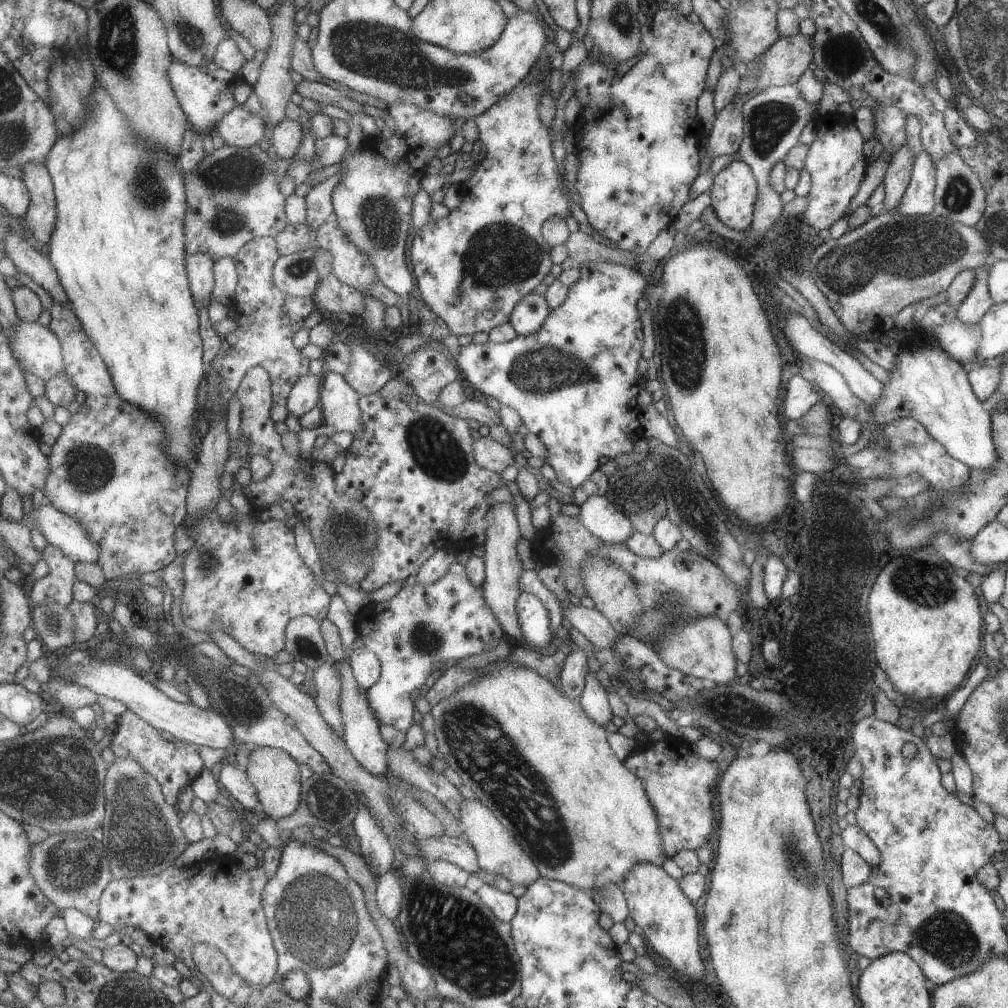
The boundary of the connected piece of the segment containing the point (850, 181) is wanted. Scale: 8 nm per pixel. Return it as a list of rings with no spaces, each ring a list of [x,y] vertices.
[[[842,114],[818,116],[814,121],[815,140],[805,157],[805,169],[811,177],[811,188],[805,198],[807,225],[816,232],[829,227],[847,212],[847,206],[857,194],[858,185],[864,178],[865,161],[862,145],[864,140],[852,120]]]

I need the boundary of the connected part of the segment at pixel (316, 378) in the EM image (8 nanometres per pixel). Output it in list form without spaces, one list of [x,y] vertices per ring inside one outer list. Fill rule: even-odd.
[[[322,370],[316,375],[311,373],[303,376],[295,384],[287,402],[287,409],[297,419],[300,420],[301,416],[305,416],[313,408],[322,405],[321,392],[327,376],[327,371]]]

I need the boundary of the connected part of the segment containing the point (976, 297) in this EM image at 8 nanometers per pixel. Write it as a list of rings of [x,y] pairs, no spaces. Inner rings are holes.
[[[984,263],[973,270],[975,280],[971,284],[971,290],[965,296],[965,300],[956,307],[956,318],[963,324],[967,324],[967,326],[977,324],[992,304],[987,287],[989,267],[990,265]]]

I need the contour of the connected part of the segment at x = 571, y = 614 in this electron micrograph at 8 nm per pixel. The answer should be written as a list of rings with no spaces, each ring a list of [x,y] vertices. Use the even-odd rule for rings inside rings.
[[[561,602],[563,615],[596,649],[613,648],[619,634],[613,624],[607,621],[594,607],[575,606],[571,602]]]

